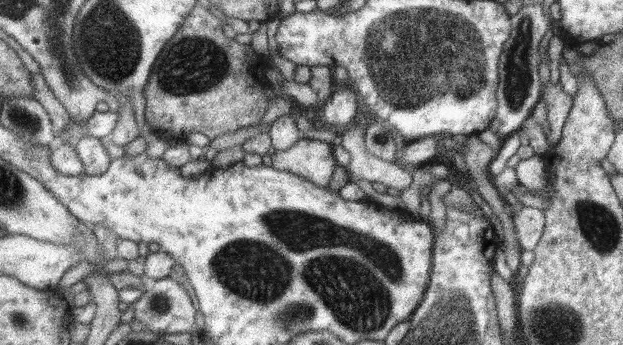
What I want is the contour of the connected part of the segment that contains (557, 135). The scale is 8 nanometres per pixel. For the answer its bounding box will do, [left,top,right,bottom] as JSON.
[542,82,574,146]

